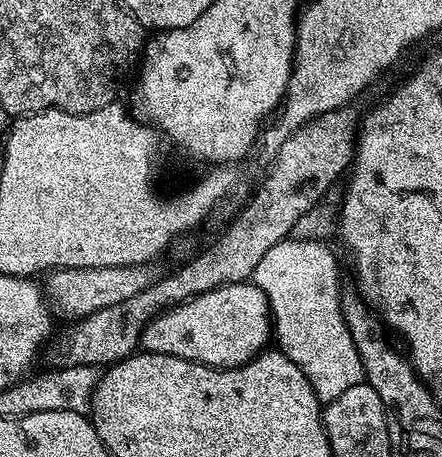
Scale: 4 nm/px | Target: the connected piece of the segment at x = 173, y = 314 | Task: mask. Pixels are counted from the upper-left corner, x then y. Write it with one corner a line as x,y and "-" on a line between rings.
242,281
241,283
233,283
225,287
217,287
213,291
205,291
205,295
197,295
191,301
186,301
183,305
174,305
172,309
165,309
163,312
158,313
158,315
144,327
141,345
148,353
164,353
165,355
173,355
174,357
183,357
187,361
196,361
202,365
214,365
217,369
236,369
238,365
243,365
247,361
251,361
255,358
258,353
264,352
264,350
268,348
272,337
273,321
269,316
267,297
255,284

